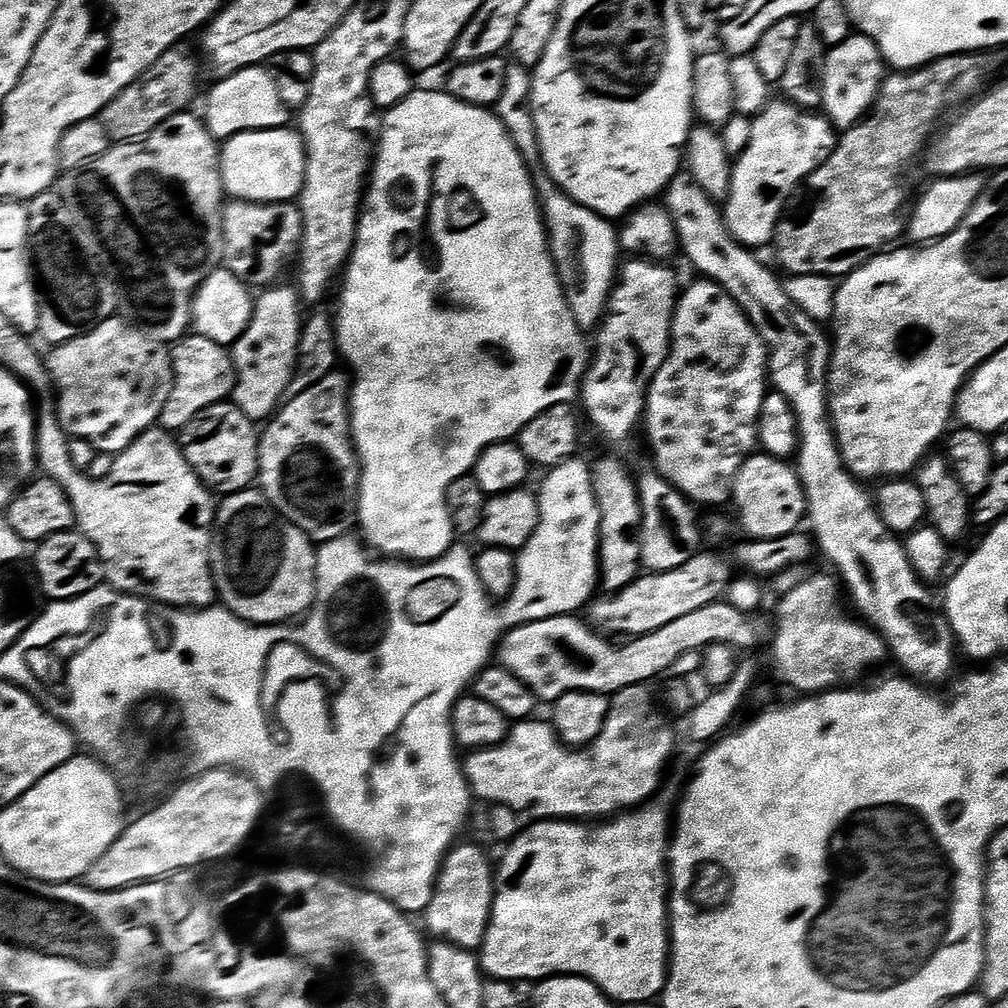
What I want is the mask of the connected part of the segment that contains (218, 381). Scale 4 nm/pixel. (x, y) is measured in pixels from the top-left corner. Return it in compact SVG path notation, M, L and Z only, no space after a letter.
M189 334L171 345L172 353L172 389L166 406L162 406L159 427L166 432L179 434L185 426L194 422L202 410L215 404L223 404L236 389L236 367L232 353L225 345L210 342L210 338Z

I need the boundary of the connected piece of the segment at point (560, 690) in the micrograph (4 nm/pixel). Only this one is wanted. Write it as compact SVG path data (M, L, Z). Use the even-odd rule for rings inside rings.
M727 602L702 606L702 610L685 614L662 626L662 630L654 630L627 642L613 642L607 635L591 628L579 615L573 614L542 618L510 629L498 645L498 664L522 681L537 701L554 702L567 692L615 694L626 686L647 685L652 682L648 680L658 679L663 672L671 673L674 662L684 654L700 652L712 644L726 644L742 650L756 648L759 644L767 645L769 640L769 621L767 624L760 614L738 610L738 606Z

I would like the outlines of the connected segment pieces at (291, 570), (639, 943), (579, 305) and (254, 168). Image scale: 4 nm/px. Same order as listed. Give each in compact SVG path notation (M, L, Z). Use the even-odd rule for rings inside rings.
M255 487L245 488L242 492L234 492L223 497L224 501L219 501L216 509L216 522L214 525L214 535L212 537L212 573L216 579L216 590L223 607L234 613L238 618L242 618L251 624L286 624L296 622L312 609L312 603L316 600L316 554L317 545L294 522L290 522L280 512L272 507L272 503L264 496L263 492Z
M649 802L611 818L599 822L579 820L536 820L532 825L508 845L508 853L498 863L494 876L492 917L488 923L488 933L478 952L481 969L493 980L539 982L550 976L584 976L600 987L601 992L613 1002L624 1004L644 1004L661 995L668 980L670 963L670 877L668 875L668 845L670 843L670 812L657 802Z
M519 66L509 67L502 98L494 105L494 111L506 126L516 149L528 163L528 171L532 173L536 195L540 198L540 211L548 228L548 251L556 263L556 272L560 275L570 310L582 330L592 330L606 315L608 298L618 275L616 256L621 255L618 232L613 221L605 220L594 210L574 202L574 198L570 198L550 178L540 157L531 103L532 72Z
M291 127L243 132L223 141L220 173L225 193L233 201L250 204L282 204L299 197L304 185L306 154L304 137Z

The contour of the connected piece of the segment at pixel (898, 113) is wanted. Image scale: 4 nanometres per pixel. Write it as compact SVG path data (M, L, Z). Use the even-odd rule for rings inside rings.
M996 50L962 52L959 56L943 56L920 68L896 70L885 75L871 111L837 139L836 148L826 158L826 162L822 162L822 166L818 166L818 170L808 176L808 193L804 196L800 217L797 220L781 219L776 228L776 260L785 268L788 276L843 278L864 263L866 254L875 253L883 249L880 248L883 244L902 236L906 220L903 215L896 215L904 204L904 171L908 163L919 152L921 155L925 151L930 137L937 131L936 123L947 114L948 108L955 104L967 105L1001 75L999 72L1004 60L1000 55Z

